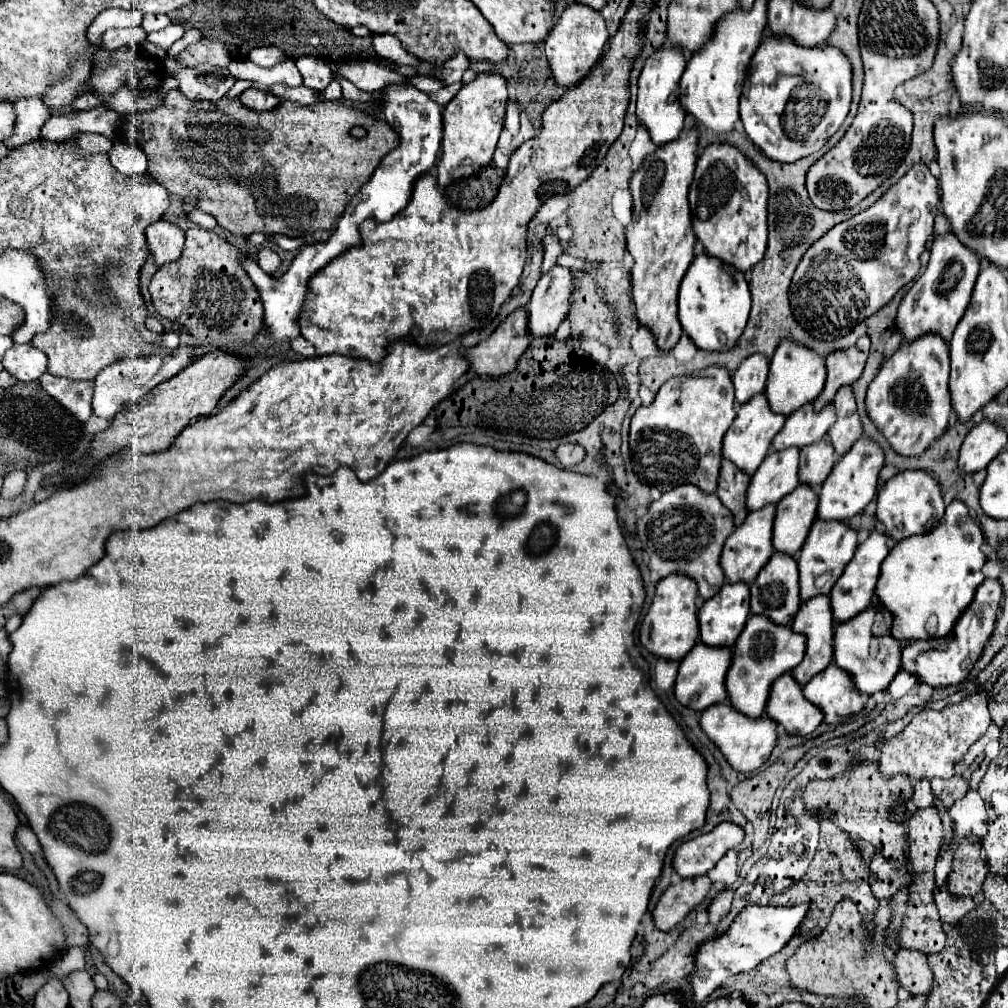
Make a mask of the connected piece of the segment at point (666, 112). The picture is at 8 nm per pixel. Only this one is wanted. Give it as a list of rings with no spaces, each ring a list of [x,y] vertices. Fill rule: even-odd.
[[[662,46],[646,60],[644,70],[638,78],[638,102],[636,102],[638,124],[642,124],[648,130],[656,146],[664,146],[676,140],[682,132],[686,114],[682,112],[682,106],[678,102],[678,82],[680,82],[684,68],[686,68],[684,52],[678,50],[676,46],[670,46],[670,48]]]

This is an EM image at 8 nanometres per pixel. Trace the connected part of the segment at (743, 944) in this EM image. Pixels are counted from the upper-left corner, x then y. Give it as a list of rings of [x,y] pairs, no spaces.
[[[806,904],[798,906],[746,906],[730,924],[726,934],[718,934],[718,938],[706,940],[698,944],[694,952],[694,972],[690,976],[692,984],[692,1000],[704,1002],[714,990],[722,986],[722,982],[728,976],[750,972],[754,970],[762,960],[774,956],[780,952],[780,948],[786,946],[786,942],[792,938],[792,934],[798,930],[800,922],[804,920],[808,912]]]

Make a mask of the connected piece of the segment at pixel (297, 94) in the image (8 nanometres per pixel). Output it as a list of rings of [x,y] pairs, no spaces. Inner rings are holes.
[[[272,84],[268,90],[270,90],[270,94],[278,96],[278,98],[292,100],[292,102],[298,102],[298,104],[302,104],[302,106],[322,102],[322,100],[318,98],[318,92],[316,92],[316,90],[310,90],[310,88],[306,88],[306,86],[290,88],[290,86],[284,86],[284,84]]]

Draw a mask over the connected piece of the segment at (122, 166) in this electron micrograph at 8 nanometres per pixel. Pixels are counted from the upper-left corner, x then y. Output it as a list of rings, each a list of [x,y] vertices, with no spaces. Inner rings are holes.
[[[116,142],[114,148],[108,152],[108,156],[110,156],[112,166],[118,168],[124,176],[142,174],[146,170],[146,164],[148,164],[148,158],[142,152],[142,148],[134,146],[134,144]]]

